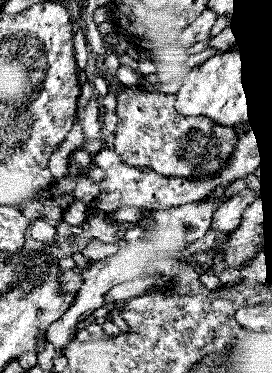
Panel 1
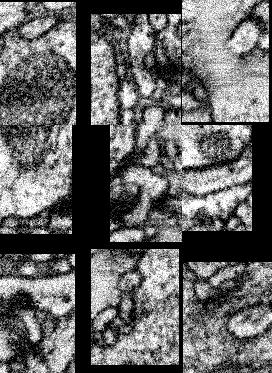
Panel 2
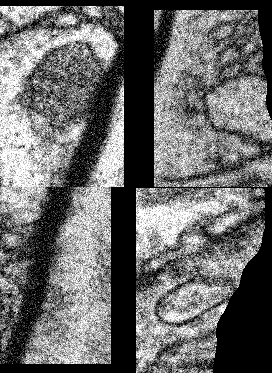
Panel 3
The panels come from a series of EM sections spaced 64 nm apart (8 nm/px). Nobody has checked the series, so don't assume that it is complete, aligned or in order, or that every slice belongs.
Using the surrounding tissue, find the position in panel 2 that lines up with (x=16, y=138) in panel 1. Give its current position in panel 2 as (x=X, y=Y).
(x=47, y=150)

